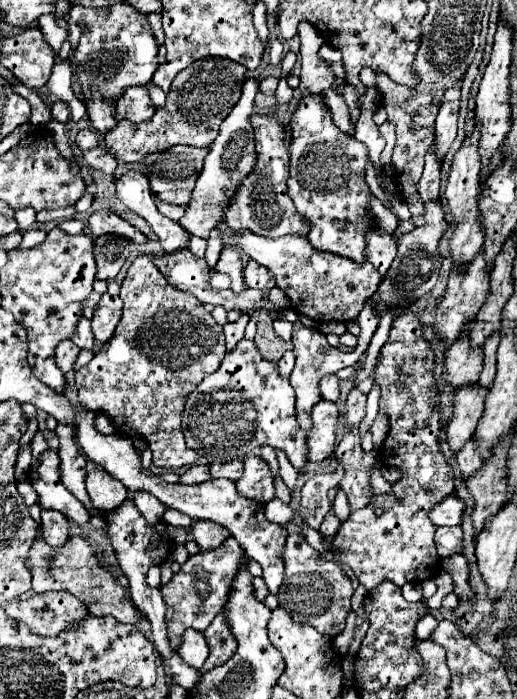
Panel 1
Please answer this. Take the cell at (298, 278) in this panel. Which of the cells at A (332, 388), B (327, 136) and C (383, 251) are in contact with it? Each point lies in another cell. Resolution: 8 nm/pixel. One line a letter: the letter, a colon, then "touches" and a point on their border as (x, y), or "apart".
A: apart
B: touches (332, 252)
C: touches (374, 267)

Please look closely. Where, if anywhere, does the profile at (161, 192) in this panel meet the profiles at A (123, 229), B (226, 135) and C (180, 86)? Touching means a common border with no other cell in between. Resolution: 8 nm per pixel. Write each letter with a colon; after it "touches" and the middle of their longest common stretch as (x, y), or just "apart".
A: apart
B: touches (197, 177)
C: touches (171, 147)

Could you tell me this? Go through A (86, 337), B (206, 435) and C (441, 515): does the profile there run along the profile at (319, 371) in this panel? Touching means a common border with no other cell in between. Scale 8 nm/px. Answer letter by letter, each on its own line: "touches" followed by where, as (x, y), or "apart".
A: apart
B: touches (294, 406)
C: apart

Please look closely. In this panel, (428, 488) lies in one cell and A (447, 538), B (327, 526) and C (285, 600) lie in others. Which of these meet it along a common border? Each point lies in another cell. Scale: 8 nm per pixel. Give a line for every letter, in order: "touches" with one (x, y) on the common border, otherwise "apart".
A: touches (435, 543)
B: touches (338, 529)
C: touches (339, 563)

